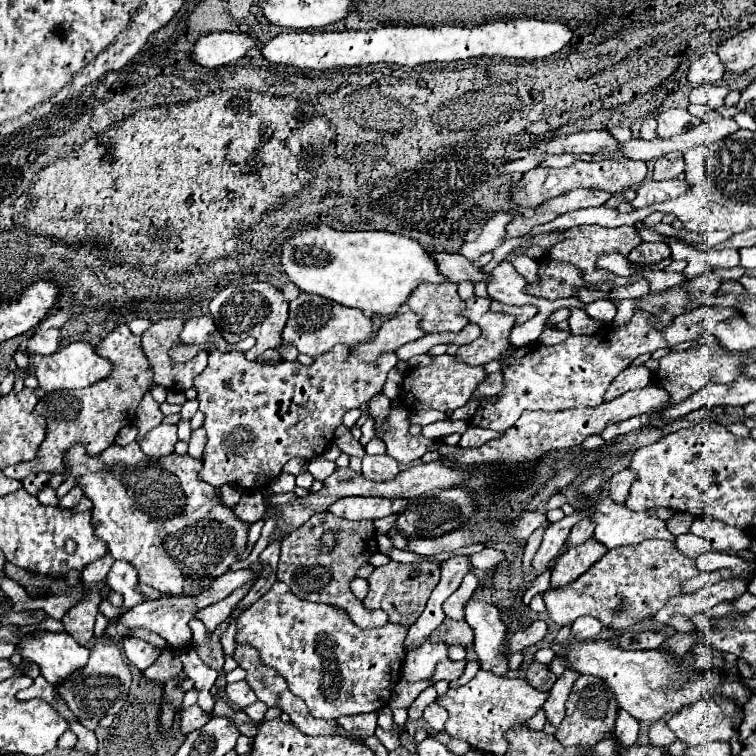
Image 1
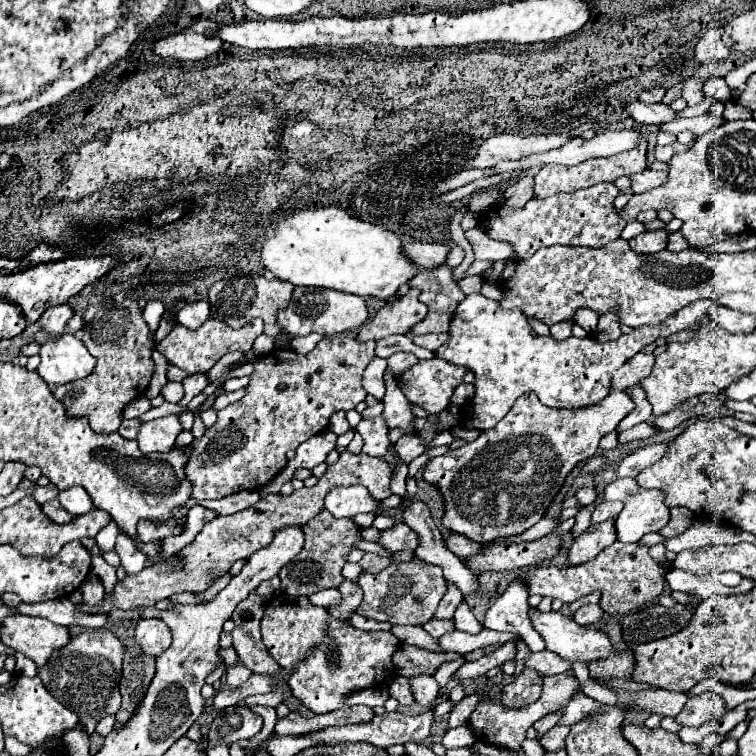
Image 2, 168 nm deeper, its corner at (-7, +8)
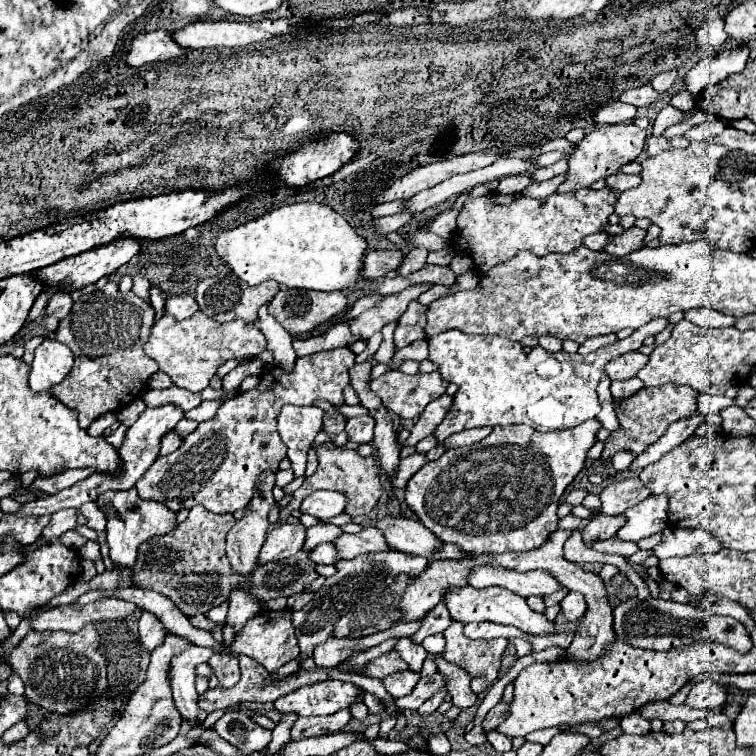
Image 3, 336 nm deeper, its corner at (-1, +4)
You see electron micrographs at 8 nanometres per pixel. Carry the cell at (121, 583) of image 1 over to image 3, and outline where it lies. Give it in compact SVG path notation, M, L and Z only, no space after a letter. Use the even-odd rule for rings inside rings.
M128 489L128 491L108 491L98 495L96 499L98 507L110 505L110 509L106 509L106 535L108 535L108 545L110 545L110 559L118 565L132 565L136 561L136 551L138 545L148 541L152 535L164 535L168 531L174 529L174 517L176 513L168 511L168 507L164 507L164 503L156 503L156 501L142 501L136 493L136 489Z

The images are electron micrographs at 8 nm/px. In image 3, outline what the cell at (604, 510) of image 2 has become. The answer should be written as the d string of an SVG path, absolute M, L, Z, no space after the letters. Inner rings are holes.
M624 479L618 483L610 483L600 493L602 499L602 513L606 515L620 515L626 509L638 505L650 495L648 487L640 479Z

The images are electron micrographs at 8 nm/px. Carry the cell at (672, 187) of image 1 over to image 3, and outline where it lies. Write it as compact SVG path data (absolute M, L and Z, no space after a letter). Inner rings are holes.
M616 173L616 175L610 175L604 179L606 185L612 189L612 191L626 191L626 189L632 189L640 183L640 175L624 175L624 173Z

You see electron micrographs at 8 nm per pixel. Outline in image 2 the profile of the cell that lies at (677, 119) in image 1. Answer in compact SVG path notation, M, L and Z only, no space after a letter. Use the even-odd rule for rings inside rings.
M636 101L632 105L626 105L626 111L634 121L646 123L646 125L662 125L662 123L678 119L678 113L670 105L664 105L664 103L644 105L644 103Z

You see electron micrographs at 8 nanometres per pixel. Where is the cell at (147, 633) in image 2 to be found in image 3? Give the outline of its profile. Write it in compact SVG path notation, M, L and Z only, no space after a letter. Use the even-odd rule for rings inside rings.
M142 611L142 617L140 617L138 623L140 623L140 639L142 639L142 645L148 651L154 651L160 643L164 643L166 629L160 623L160 619L156 619L156 615L152 615L148 611Z

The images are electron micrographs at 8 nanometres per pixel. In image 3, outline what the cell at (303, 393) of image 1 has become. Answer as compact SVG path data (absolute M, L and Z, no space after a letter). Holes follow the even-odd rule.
M342 347L342 349L322 351L322 353L296 359L296 367L292 373L274 367L270 373L262 375L258 387L224 401L218 407L214 419L200 423L198 429L190 433L174 453L166 457L158 457L154 465L136 481L134 487L138 489L138 495L142 499L160 501L170 511L182 511L194 505L202 505L212 513L234 513L238 509L244 509L252 499L252 491L256 487L256 479L260 477L260 471L266 471L268 467L272 467L272 471L278 471L278 463L286 457L284 443L280 435L276 435L276 415L280 413L280 407L286 403L312 405L312 401L316 399L326 399L332 405L344 403L342 389L350 383L348 369L354 365L354 357L356 355L348 347Z

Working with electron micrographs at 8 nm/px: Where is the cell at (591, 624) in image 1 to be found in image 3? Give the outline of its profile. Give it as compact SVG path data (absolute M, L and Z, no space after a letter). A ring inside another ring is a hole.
M570 591L570 593L562 599L560 607L562 607L562 613L564 613L564 617L566 617L568 621L578 621L578 619L584 615L586 599L584 599L584 595L580 595L580 593L576 593L576 591Z

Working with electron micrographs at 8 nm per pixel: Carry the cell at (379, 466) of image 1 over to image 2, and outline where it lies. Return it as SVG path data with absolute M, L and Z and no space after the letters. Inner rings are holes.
M374 417L374 419L362 419L356 427L356 431L364 437L364 447L362 451L370 457L384 457L390 449L390 441L388 441L388 429L382 423L382 417Z

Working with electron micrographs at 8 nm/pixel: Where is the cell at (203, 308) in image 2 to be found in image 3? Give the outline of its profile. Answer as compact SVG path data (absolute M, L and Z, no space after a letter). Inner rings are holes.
M174 295L166 299L166 313L174 315L176 319L188 319L198 311L198 303L190 295Z

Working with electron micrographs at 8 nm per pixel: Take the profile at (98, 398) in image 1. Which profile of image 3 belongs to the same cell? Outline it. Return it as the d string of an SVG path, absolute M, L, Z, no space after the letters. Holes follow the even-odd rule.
M108 281L100 289L94 289L88 297L78 299L72 305L72 311L60 319L54 339L72 349L74 367L62 383L50 389L50 393L70 409L78 411L82 429L100 415L118 411L138 399L148 377L158 371L156 361L148 359L142 349L150 337L152 323L152 305L134 295L134 291L122 293L114 281Z

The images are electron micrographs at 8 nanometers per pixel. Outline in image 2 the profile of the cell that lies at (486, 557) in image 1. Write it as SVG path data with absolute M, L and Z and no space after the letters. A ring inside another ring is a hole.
M452 535L452 537L448 537L446 545L450 547L450 551L454 551L462 559L478 555L482 551L482 545L478 545L476 541L472 541L472 539L464 537L464 535Z

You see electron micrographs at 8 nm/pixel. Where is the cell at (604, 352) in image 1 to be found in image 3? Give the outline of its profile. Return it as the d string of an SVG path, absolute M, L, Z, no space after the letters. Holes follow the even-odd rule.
M662 317L652 319L650 323L638 327L628 339L600 347L588 355L570 355L564 351L548 353L542 347L534 347L530 353L524 353L520 343L494 335L472 337L460 331L436 335L430 343L430 361L440 367L442 379L458 385L450 411L434 429L438 445L444 445L450 435L472 427L524 423L536 431L558 431L594 419L602 409L596 385L602 377L604 365L628 351L640 349L646 337L660 333L666 325L668 321Z

